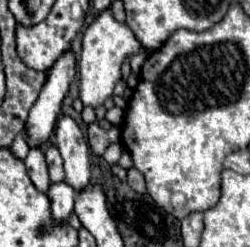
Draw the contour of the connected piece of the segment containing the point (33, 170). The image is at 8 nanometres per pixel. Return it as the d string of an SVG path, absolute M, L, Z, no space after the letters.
M39 147L29 151L29 155L25 157L25 167L27 167L27 175L29 175L29 179L33 181L33 185L35 185L41 193L47 193L51 181L49 181L49 175L47 175L45 155L43 155L43 151L41 151Z

